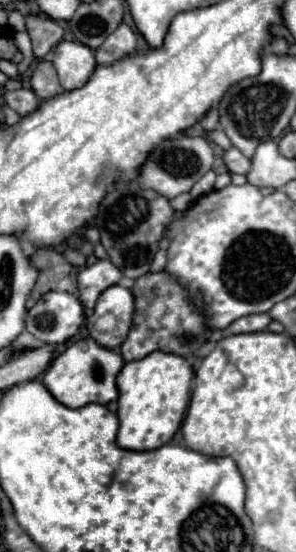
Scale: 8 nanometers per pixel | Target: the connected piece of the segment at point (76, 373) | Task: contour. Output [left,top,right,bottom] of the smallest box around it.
[43,338,125,408]

